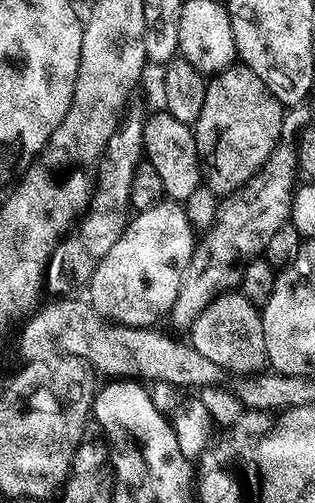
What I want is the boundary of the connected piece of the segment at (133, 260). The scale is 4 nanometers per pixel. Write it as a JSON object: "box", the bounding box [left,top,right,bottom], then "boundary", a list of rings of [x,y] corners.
{"box":[88,198,194,327],"boundary":[[[165,198],[159,204],[136,212],[125,223],[118,242],[95,261],[92,285],[88,288],[93,313],[123,327],[159,325],[159,320],[176,307],[182,275],[181,269],[176,269],[176,260],[187,262],[192,257],[193,247],[194,229],[186,218],[183,203]]]}

